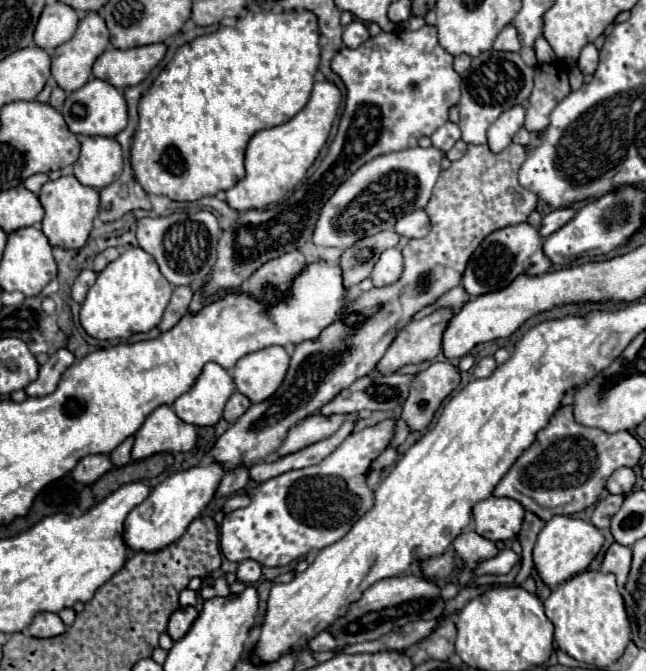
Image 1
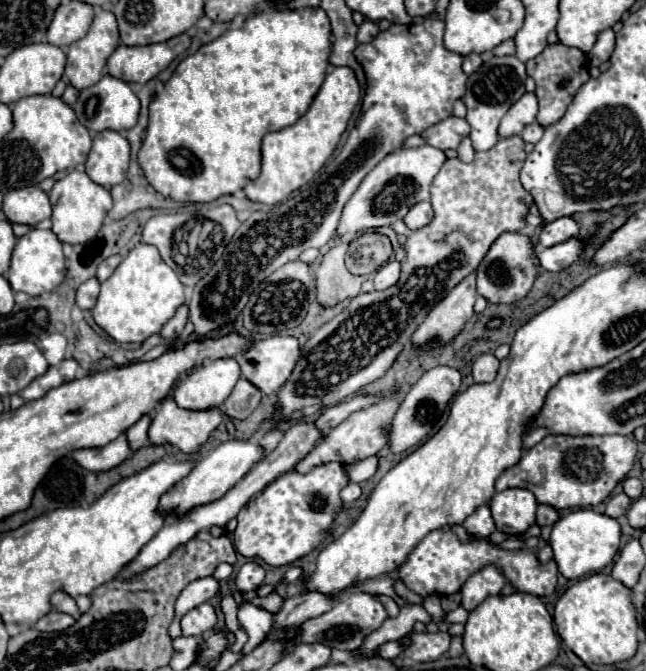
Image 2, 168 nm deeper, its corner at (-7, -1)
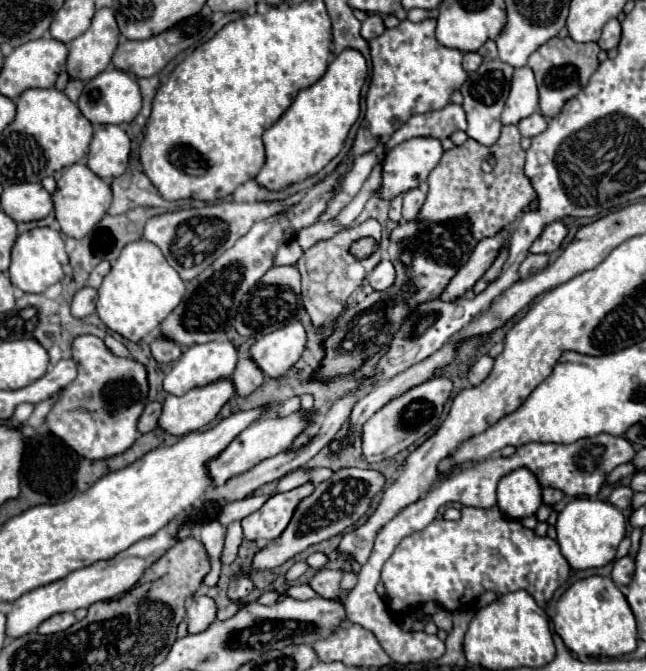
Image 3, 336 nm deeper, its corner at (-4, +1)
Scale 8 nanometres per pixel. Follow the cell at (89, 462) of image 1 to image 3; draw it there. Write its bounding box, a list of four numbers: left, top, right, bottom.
[46,335,148,461]

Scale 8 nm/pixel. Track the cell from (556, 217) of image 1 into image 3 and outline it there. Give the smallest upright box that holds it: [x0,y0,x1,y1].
[530,221,568,253]

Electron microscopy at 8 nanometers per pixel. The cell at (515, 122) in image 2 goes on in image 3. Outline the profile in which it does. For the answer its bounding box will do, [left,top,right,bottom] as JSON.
[502,67,538,125]

